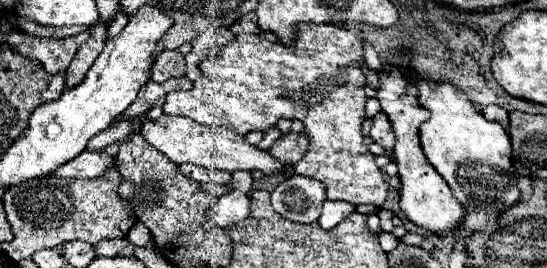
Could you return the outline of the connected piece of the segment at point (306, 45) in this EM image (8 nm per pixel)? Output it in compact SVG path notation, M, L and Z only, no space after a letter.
M314 22L300 26L300 34L292 46L268 42L258 34L240 34L232 42L222 44L222 36L216 34L218 28L210 28L211 45L222 48L202 62L202 76L192 84L192 90L186 94L166 94L164 112L186 116L206 126L224 126L236 134L248 134L252 130L266 132L280 118L298 118L306 126L304 132L310 138L310 148L296 164L296 174L326 184L328 200L384 204L388 184L362 134L366 78L360 70L360 36L344 26L316 26Z

